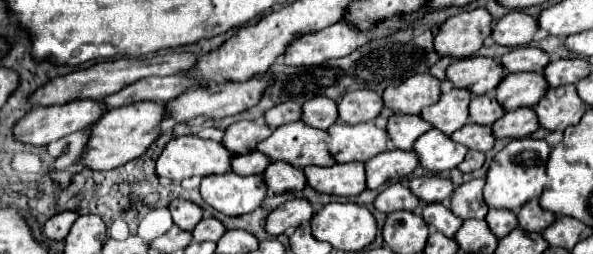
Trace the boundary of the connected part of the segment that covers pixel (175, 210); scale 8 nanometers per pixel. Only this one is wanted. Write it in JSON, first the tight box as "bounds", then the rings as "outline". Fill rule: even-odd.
{"bounds":[168,199,204,231],"outline":[[[174,199],[174,201],[168,205],[168,209],[170,209],[170,213],[172,213],[174,223],[176,223],[180,229],[188,229],[188,231],[192,231],[192,229],[200,223],[200,219],[202,219],[202,215],[204,215],[204,211],[202,211],[196,203],[186,201],[186,199]]]}

